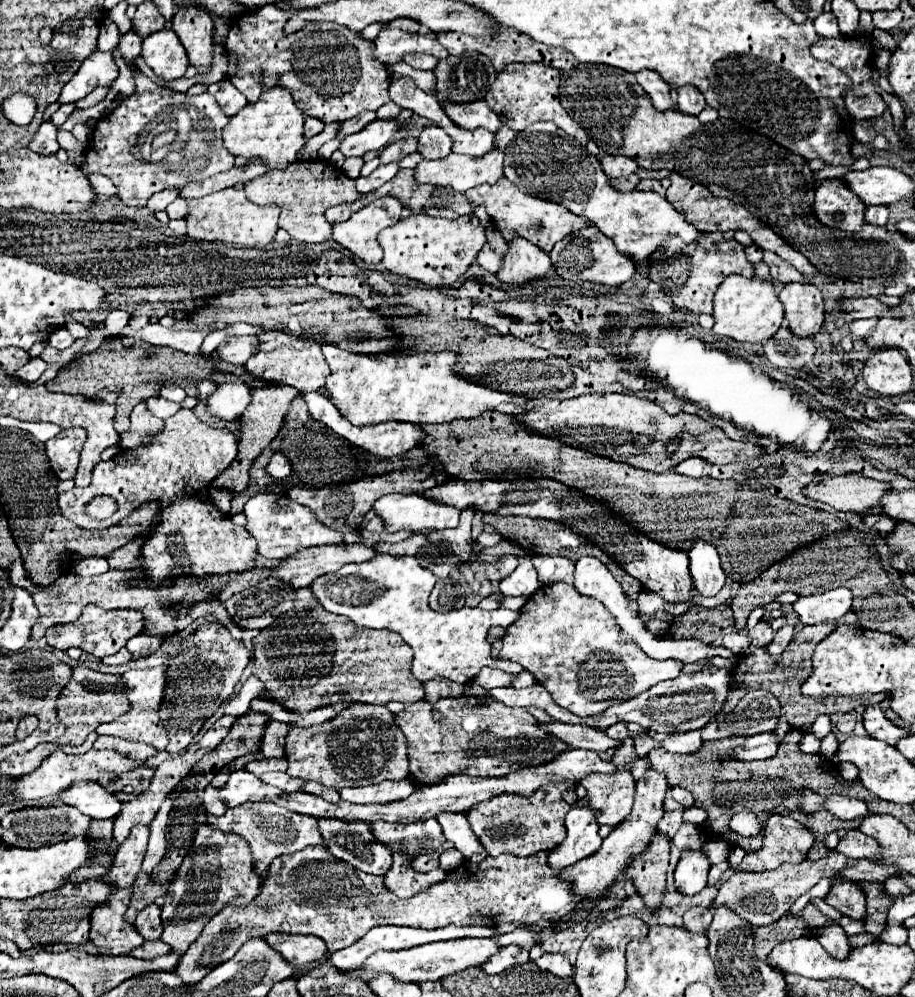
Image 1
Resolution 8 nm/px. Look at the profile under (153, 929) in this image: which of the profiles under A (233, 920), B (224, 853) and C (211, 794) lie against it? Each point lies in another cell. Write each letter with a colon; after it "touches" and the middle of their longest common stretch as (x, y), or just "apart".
A: apart
B: touches (161, 923)
C: apart

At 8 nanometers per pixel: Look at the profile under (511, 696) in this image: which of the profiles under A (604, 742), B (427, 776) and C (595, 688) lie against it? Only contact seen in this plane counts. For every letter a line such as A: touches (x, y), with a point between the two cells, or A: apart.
A: touches (574, 723)
B: touches (505, 704)
C: touches (559, 704)

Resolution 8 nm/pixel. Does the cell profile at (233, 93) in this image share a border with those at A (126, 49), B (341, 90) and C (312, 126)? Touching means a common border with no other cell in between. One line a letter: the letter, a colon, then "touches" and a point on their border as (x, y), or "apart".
A: touches (218, 104)
B: touches (238, 89)
C: apart

